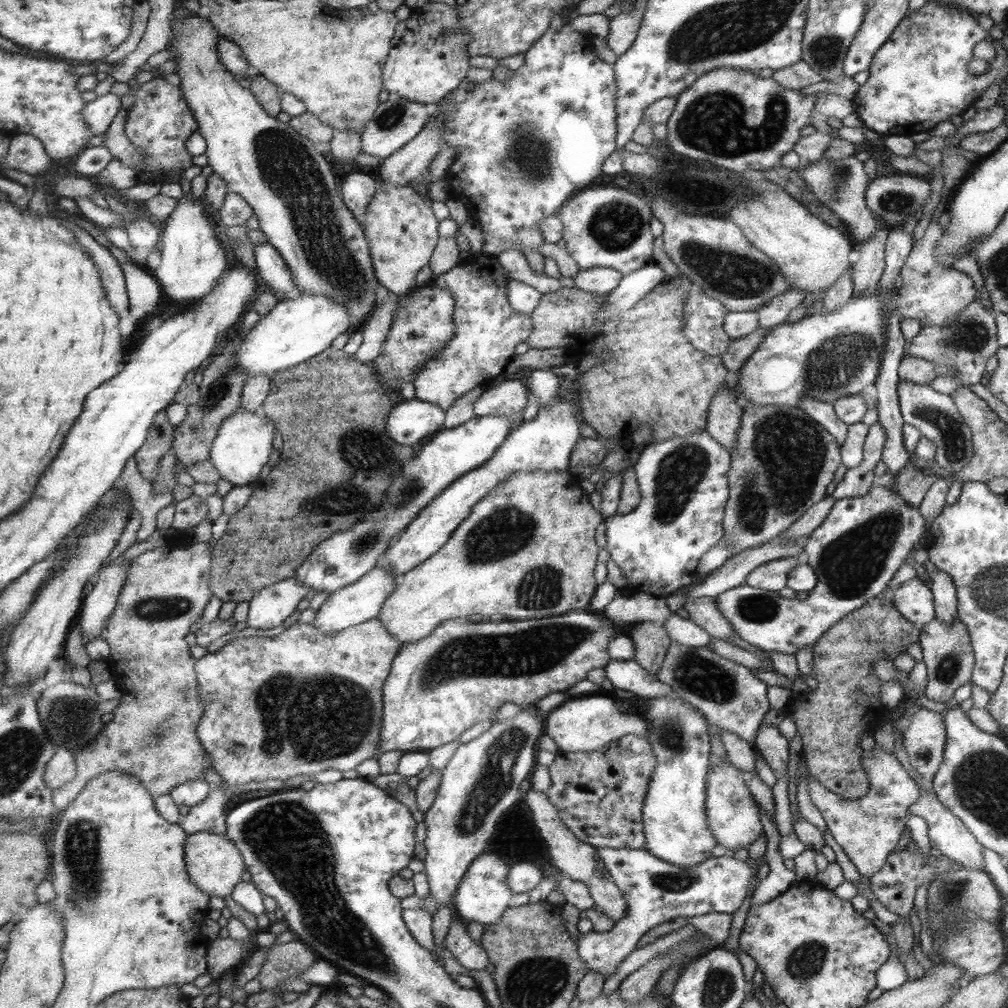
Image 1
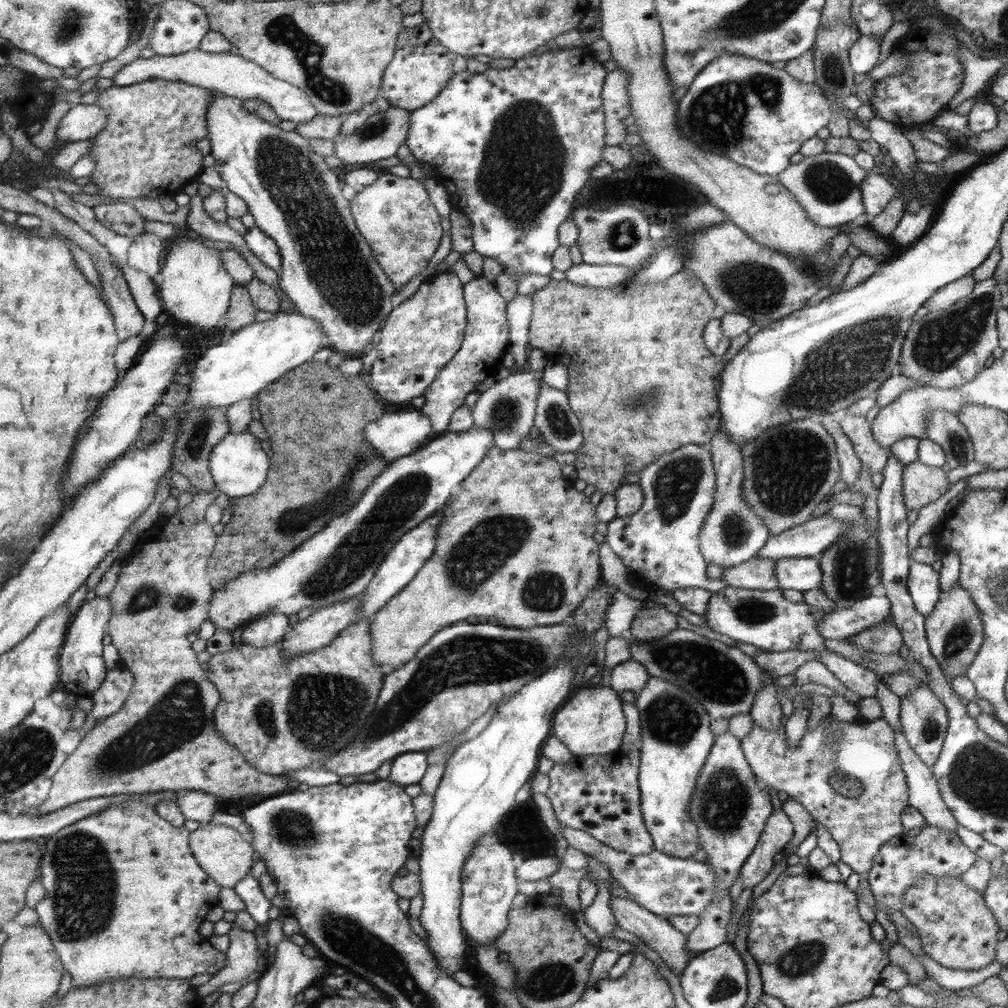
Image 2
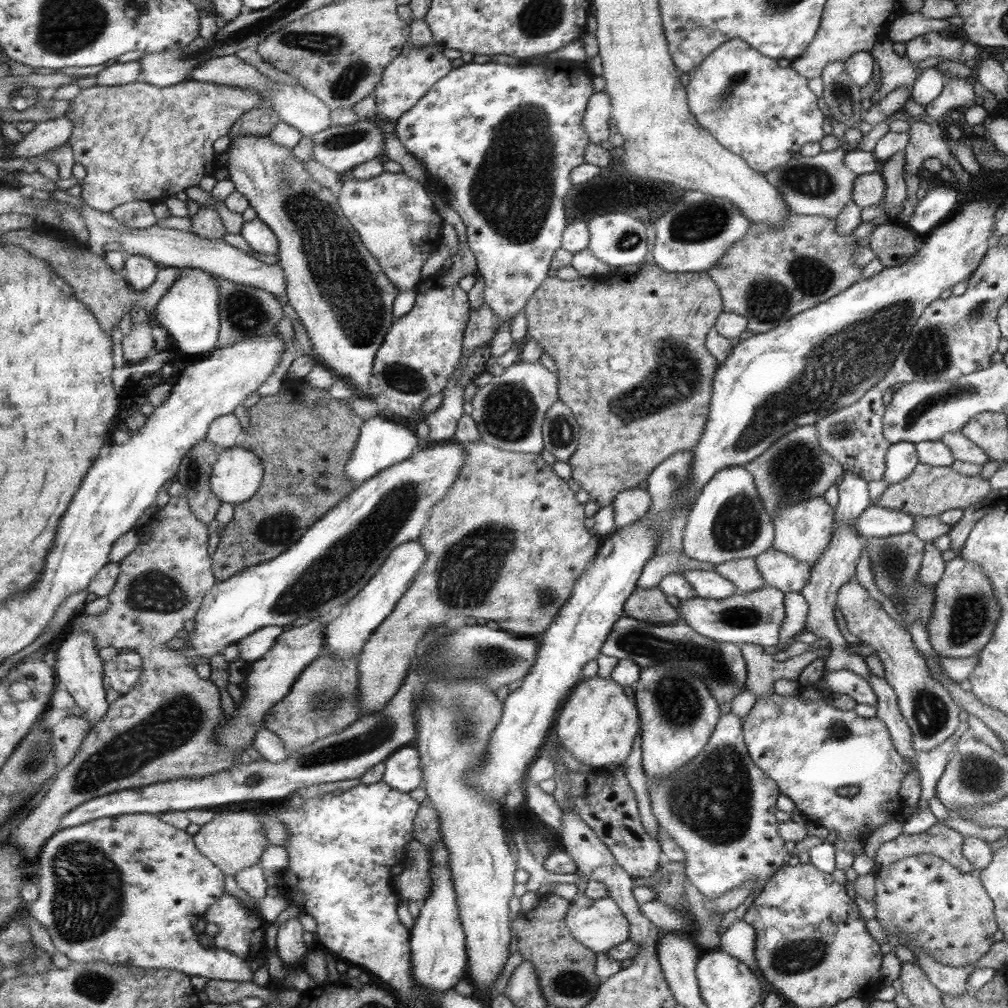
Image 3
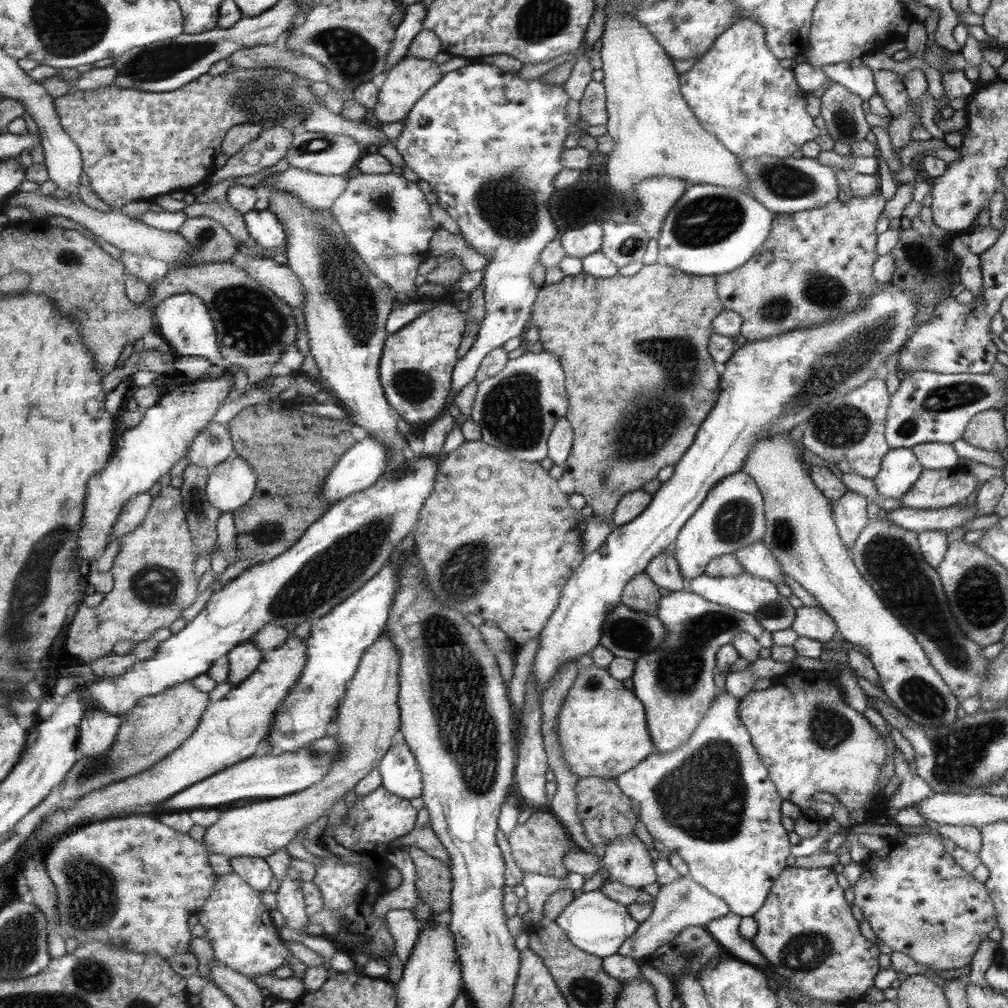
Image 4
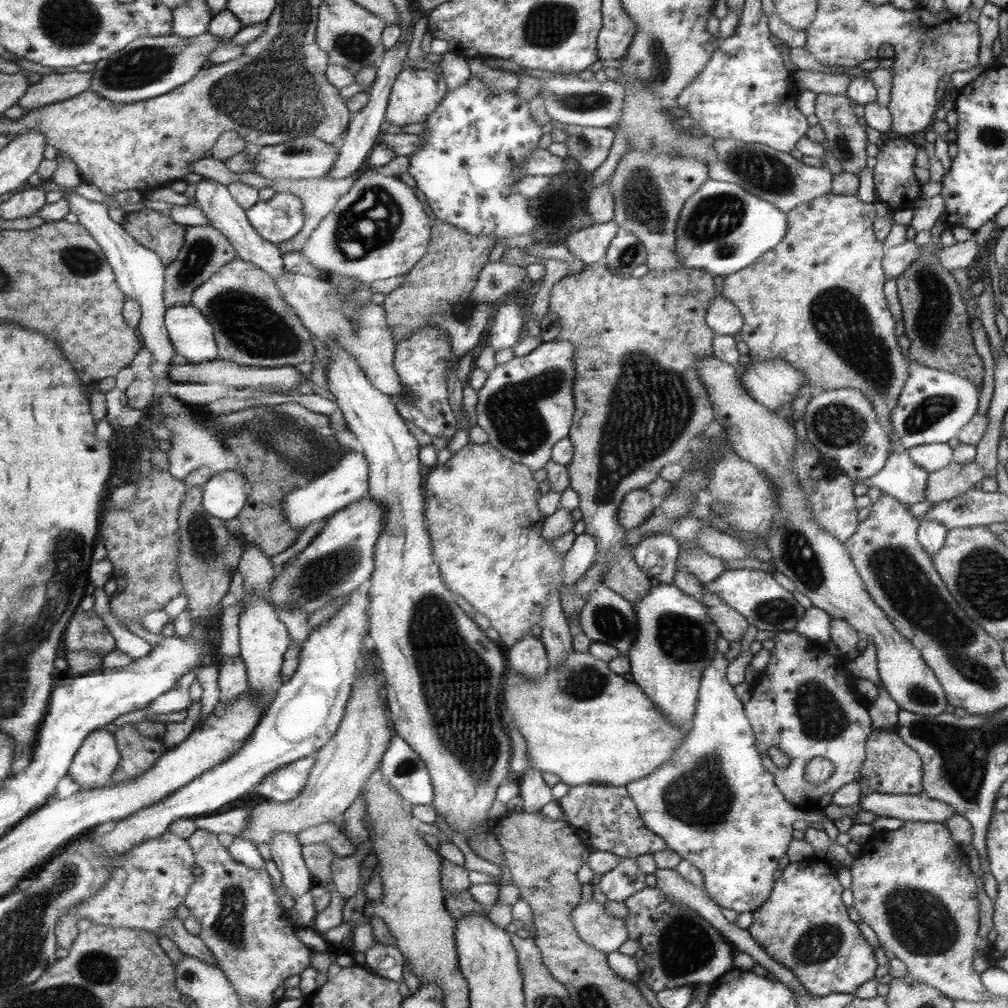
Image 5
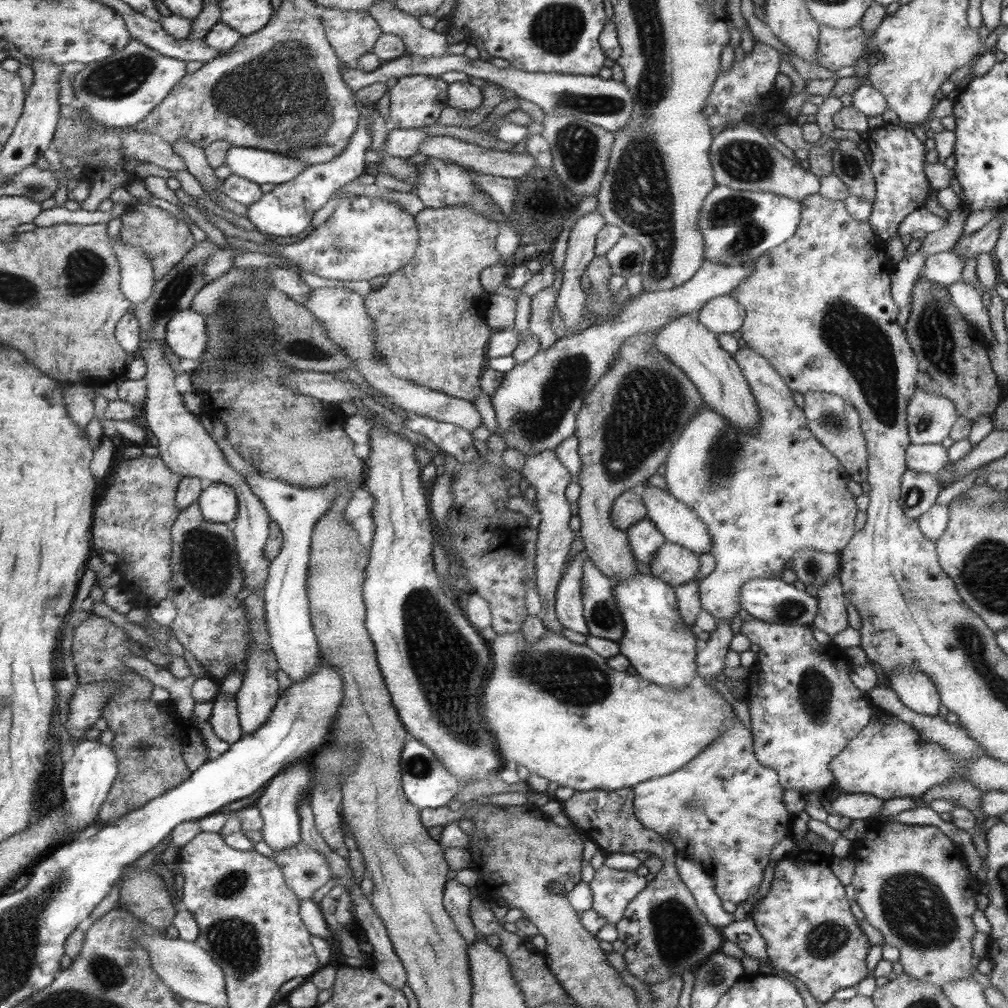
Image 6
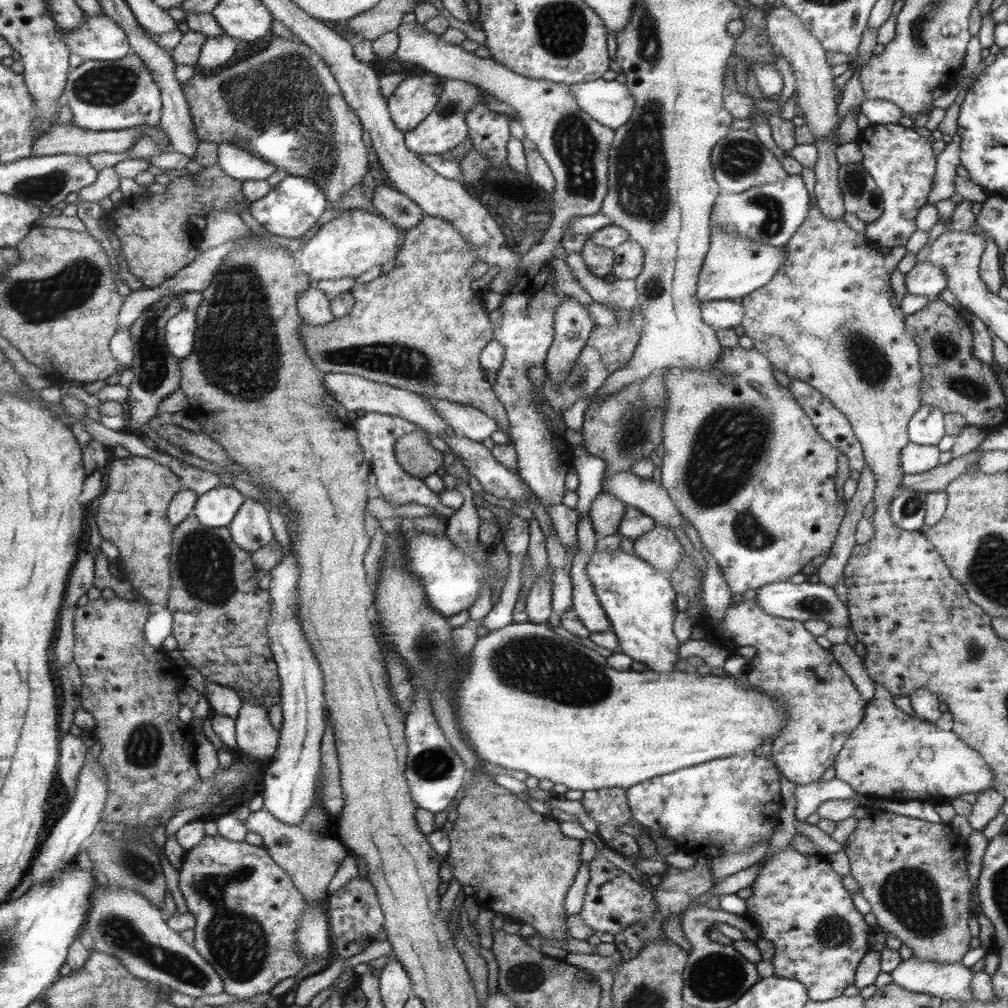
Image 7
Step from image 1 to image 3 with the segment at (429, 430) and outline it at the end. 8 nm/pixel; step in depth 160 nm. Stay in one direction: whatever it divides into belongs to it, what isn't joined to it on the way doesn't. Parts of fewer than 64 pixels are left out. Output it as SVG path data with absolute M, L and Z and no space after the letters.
M382 415L368 419L362 425L352 455L344 468L344 473L351 482L355 484L362 483L384 468L409 459L416 450L415 446L417 446L417 437L410 430L410 427L402 426L400 423L396 423L389 417L383 417Z

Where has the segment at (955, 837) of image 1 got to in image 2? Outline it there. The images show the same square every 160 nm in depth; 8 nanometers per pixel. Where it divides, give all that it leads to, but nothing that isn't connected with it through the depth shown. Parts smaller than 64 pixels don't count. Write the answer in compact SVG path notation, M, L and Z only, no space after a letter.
M901 730L894 733L894 744L898 749L902 772L906 776L909 806L923 816L926 825L955 834L958 825L939 796L933 768L923 765L911 750Z

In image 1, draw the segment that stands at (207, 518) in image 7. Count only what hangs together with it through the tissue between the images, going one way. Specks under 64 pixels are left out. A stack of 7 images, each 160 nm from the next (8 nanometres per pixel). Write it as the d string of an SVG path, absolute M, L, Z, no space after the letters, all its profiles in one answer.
M238 409L234 415L229 416L222 422L222 428L214 438L214 442L210 448L210 461L220 474L220 478L230 482L233 487L243 485L254 485L255 478L259 474L259 470L265 466L269 454L271 454L271 440L277 434L274 424L271 424L269 418L261 418L255 412L243 412Z

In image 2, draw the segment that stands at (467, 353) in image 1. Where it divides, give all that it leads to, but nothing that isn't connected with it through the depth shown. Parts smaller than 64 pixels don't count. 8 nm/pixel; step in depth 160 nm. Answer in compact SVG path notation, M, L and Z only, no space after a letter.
M474 276L461 288L466 309L466 324L459 350L447 362L433 380L423 389L423 406L419 409L427 416L433 432L442 435L448 430L450 418L455 410L464 403L465 396L474 392L475 386L489 376L498 377L502 374L501 361L506 355L508 341L508 322L506 320L506 304L495 290L495 285L487 282L483 276Z

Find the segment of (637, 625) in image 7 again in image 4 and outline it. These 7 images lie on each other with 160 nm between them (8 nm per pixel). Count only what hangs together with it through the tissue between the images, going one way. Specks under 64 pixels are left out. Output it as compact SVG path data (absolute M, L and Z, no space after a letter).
M679 590L663 596L659 599L656 617L665 625L666 635L658 648L634 661L635 668L630 678L634 695L646 711L653 752L665 754L688 742L718 694L718 689L713 683L717 648L729 644L740 632L750 634L763 648L770 648L772 643L771 633L764 629L753 615L712 603L693 592Z

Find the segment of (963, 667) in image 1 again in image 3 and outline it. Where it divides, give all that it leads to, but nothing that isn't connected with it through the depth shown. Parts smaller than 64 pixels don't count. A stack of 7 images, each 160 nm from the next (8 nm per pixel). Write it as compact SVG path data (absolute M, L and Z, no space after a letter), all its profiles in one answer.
M958 556L945 563L942 577L933 588L933 616L926 624L931 648L939 657L969 658L978 654L993 636L1001 616L1001 604L982 570Z

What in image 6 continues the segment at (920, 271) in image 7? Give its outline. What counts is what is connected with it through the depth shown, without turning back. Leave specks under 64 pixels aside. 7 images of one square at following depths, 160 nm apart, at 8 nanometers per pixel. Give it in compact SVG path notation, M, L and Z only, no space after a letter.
M943 251L924 258L921 277L933 284L949 286L961 280L964 260L953 251Z

